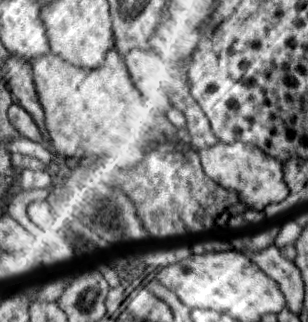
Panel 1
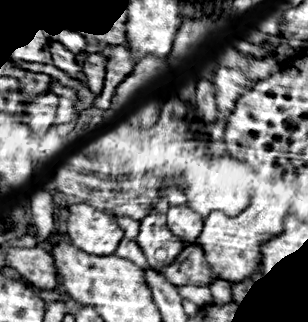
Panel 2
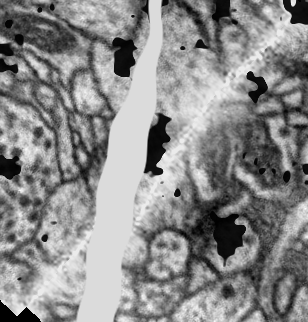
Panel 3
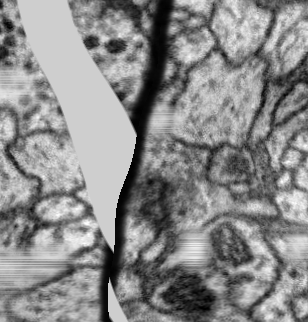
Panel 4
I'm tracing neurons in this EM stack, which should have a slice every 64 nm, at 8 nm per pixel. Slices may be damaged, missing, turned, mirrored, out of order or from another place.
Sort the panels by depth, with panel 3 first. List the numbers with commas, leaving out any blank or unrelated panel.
3, 1, 2, 4

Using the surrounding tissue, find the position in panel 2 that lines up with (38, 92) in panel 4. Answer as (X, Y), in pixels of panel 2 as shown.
(285, 148)

